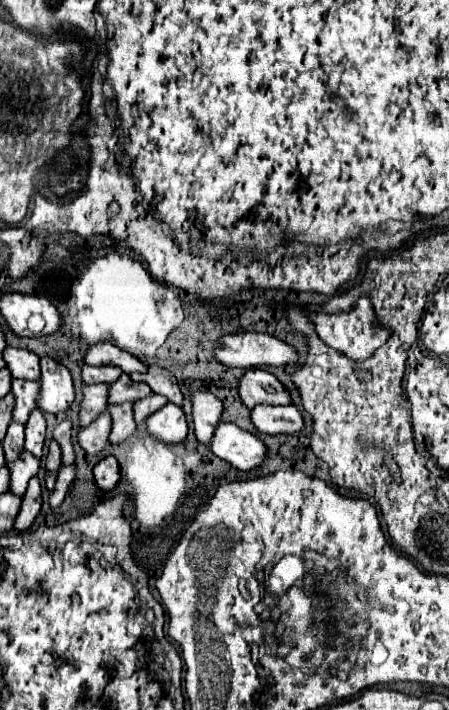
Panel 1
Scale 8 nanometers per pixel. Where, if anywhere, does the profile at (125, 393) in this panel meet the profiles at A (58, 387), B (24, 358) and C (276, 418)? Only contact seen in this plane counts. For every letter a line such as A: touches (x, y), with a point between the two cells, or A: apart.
A: apart
B: apart
C: apart

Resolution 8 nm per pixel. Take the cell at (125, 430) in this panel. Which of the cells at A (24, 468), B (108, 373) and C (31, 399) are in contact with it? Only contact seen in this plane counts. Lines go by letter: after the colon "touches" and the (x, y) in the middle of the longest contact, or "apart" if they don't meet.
A: apart
B: apart
C: apart

